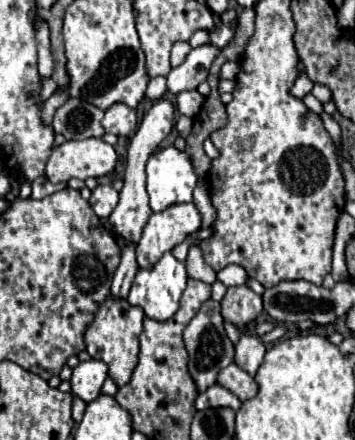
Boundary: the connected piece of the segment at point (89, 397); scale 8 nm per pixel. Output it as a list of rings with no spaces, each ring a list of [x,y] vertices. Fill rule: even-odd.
[[[100,360],[80,362],[72,370],[72,378],[70,378],[72,394],[88,404],[100,396],[100,388],[106,378],[108,378],[108,368],[104,362]]]

